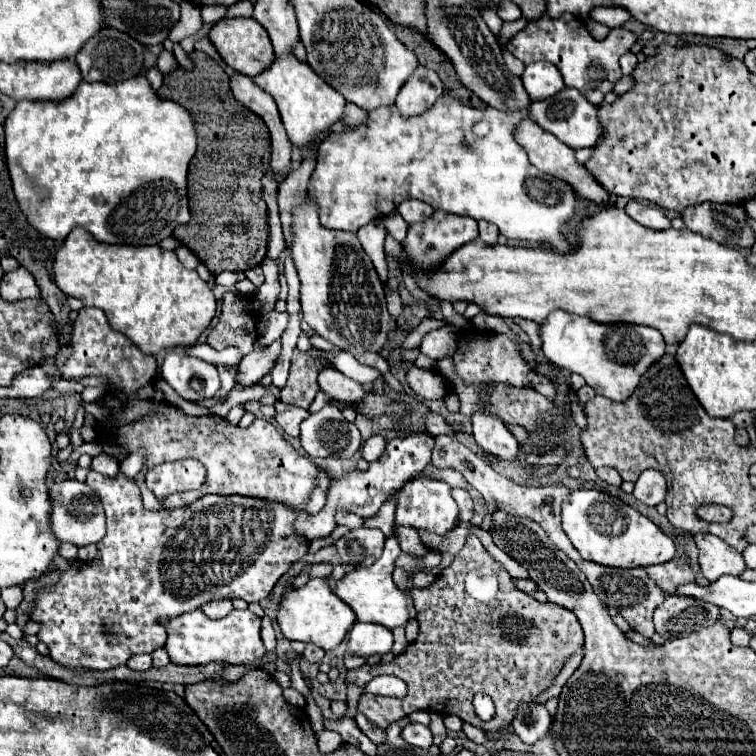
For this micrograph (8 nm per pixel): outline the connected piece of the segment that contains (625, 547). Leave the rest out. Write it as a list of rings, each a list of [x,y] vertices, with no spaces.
[[[573,490],[561,506],[563,532],[583,560],[613,568],[647,568],[669,562],[675,556],[673,540],[649,518],[627,506],[619,496],[601,490]]]

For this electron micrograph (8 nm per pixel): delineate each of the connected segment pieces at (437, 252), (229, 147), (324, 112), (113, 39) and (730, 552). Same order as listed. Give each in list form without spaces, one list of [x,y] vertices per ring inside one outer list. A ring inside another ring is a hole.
[[[435,210],[435,214],[427,218],[425,222],[409,226],[403,248],[409,254],[409,258],[415,258],[415,266],[419,270],[435,270],[437,264],[445,260],[445,256],[449,256],[453,250],[457,250],[465,242],[471,242],[473,238],[477,238],[477,220],[469,216],[457,216],[443,210]]]
[[[197,50],[187,56],[193,68],[185,70],[177,66],[163,78],[163,86],[159,88],[161,98],[177,100],[193,114],[199,142],[189,166],[191,222],[179,226],[173,236],[195,252],[215,276],[225,270],[249,270],[261,264],[267,254],[269,224],[267,206],[261,198],[261,178],[269,170],[271,136],[265,122],[233,98],[229,76],[215,60]],[[233,214],[245,218],[245,234],[231,234],[227,230]]]
[[[287,52],[283,56],[275,56],[273,64],[251,78],[261,90],[273,96],[281,120],[285,124],[285,130],[289,134],[289,140],[293,146],[313,144],[319,136],[327,134],[327,128],[333,122],[339,122],[343,118],[345,98],[333,90],[329,84],[325,84],[323,78],[319,78],[307,62],[301,62],[295,54]]]
[[[103,28],[77,52],[77,64],[81,68],[83,80],[115,84],[131,76],[137,76],[143,70],[143,46],[125,32]]]
[[[697,532],[697,534],[693,534],[693,540],[699,548],[701,574],[709,582],[715,582],[723,574],[739,576],[745,570],[741,552],[727,546],[721,538],[717,538],[709,532]]]

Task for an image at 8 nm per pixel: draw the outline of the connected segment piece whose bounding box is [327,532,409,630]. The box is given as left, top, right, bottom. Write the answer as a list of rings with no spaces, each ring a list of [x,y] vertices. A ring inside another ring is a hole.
[[[393,532],[387,542],[385,542],[385,550],[383,556],[369,568],[357,568],[347,572],[341,580],[333,580],[329,578],[327,584],[331,588],[333,594],[337,594],[355,614],[357,620],[361,622],[375,622],[375,624],[383,624],[387,628],[397,628],[397,626],[405,626],[409,620],[409,612],[407,612],[407,592],[401,592],[391,578],[391,572],[395,568],[395,558],[399,556],[399,540],[397,534]]]

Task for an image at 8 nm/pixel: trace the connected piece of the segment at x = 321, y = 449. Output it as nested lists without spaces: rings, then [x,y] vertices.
[[[323,406],[301,422],[301,448],[311,458],[351,458],[359,446],[361,436],[355,424],[347,422],[335,406]]]

